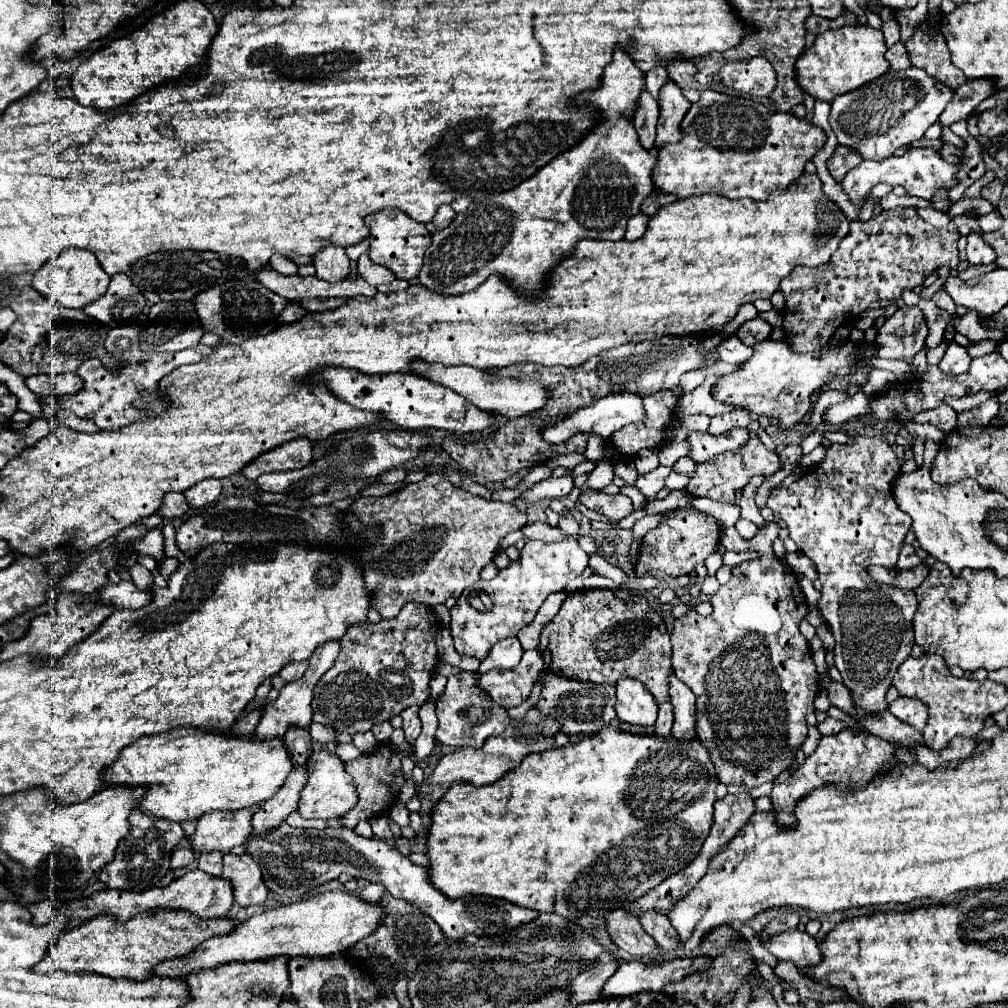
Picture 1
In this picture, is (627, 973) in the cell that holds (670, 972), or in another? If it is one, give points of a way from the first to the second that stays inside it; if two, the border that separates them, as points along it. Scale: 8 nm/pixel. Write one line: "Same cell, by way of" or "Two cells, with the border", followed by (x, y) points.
Same cell, by way of (649, 978)

